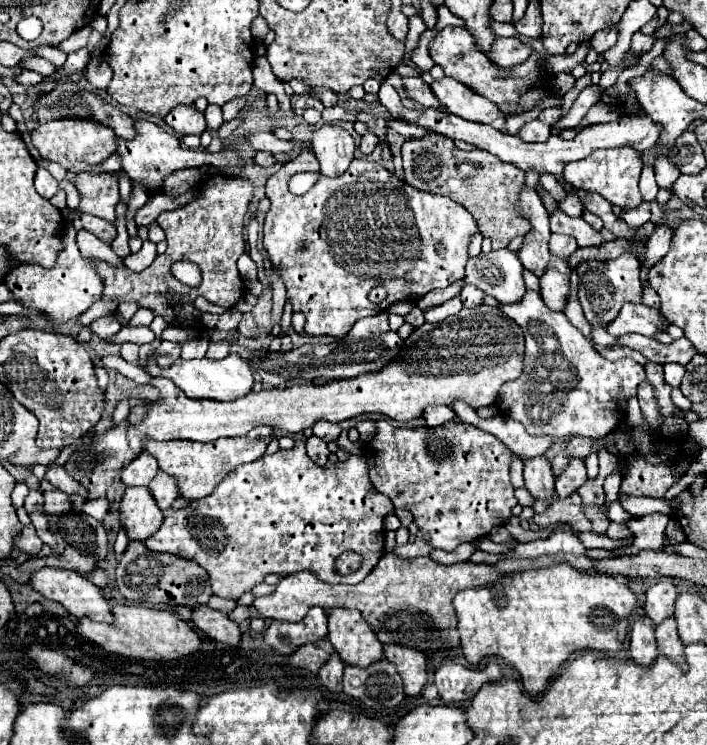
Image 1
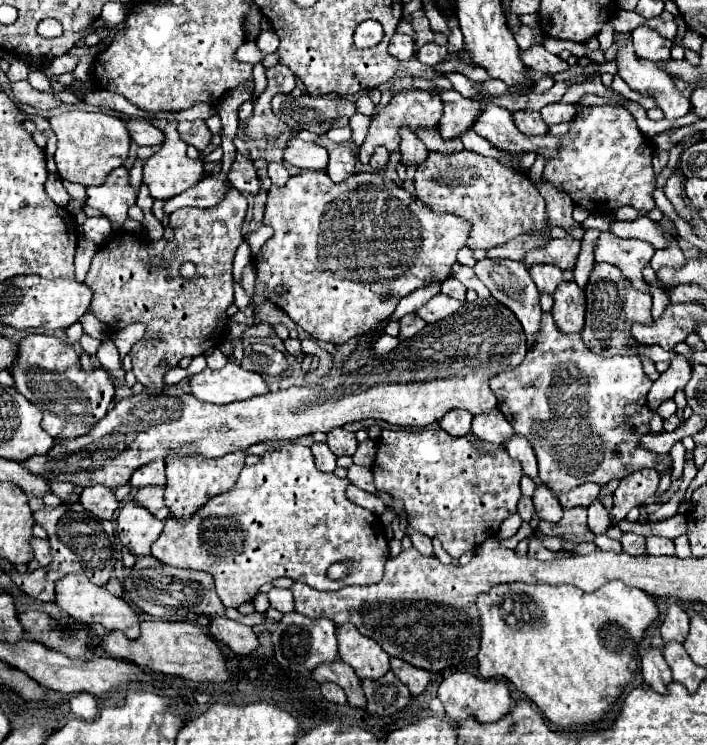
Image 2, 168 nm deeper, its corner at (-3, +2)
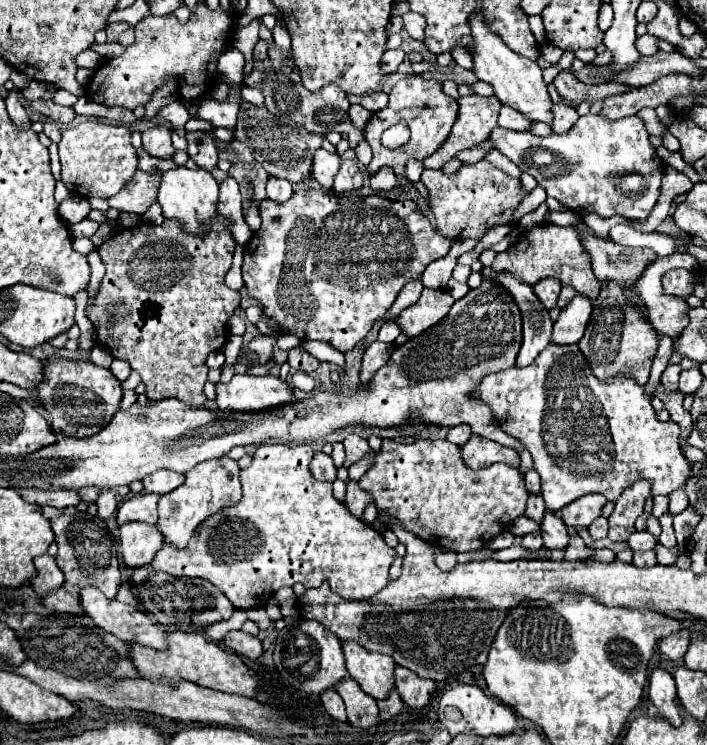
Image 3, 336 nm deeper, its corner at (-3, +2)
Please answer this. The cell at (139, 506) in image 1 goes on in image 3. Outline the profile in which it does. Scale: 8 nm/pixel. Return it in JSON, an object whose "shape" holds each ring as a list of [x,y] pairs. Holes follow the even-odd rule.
{"shape":[[[128,523],[120,527],[120,543],[124,565],[136,569],[152,563],[164,543],[164,537],[160,537],[160,531],[154,525]]]}

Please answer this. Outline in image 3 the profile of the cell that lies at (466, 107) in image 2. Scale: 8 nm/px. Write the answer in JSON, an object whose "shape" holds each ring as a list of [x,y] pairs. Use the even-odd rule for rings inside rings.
{"shape":[[[468,95],[460,97],[460,113],[448,141],[434,155],[424,159],[426,169],[442,169],[458,151],[472,149],[478,143],[486,141],[496,127],[500,101],[498,97]]]}

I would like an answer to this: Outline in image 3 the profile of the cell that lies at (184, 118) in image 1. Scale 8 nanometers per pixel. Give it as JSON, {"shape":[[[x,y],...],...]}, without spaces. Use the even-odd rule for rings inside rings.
{"shape":[[[194,131],[194,133],[186,133],[188,137],[188,149],[186,153],[190,155],[190,159],[204,171],[212,171],[218,163],[218,149],[214,147],[212,139],[204,133],[204,131]]]}

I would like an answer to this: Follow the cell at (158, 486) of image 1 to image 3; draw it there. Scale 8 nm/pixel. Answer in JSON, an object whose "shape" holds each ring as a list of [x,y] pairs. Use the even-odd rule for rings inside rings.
{"shape":[[[138,493],[138,495],[132,495],[130,499],[124,499],[116,515],[118,525],[130,523],[130,521],[142,521],[142,523],[154,525],[158,517],[158,511],[156,511],[158,499],[160,499],[158,495],[148,495],[148,493]]]}

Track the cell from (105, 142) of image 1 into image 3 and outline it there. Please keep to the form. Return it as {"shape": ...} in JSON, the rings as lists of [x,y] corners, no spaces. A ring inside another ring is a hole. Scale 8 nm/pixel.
{"shape":[[[86,121],[62,133],[58,143],[62,163],[62,183],[82,197],[110,199],[134,177],[138,169],[136,149],[130,143],[128,127],[112,127],[98,121]]]}

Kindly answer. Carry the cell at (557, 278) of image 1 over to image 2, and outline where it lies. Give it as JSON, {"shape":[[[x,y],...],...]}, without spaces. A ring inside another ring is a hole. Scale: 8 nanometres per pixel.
{"shape":[[[562,281],[556,291],[552,293],[554,297],[554,307],[552,315],[556,325],[564,333],[574,333],[582,331],[584,327],[584,311],[586,311],[586,299],[584,291],[574,283],[574,281]]]}

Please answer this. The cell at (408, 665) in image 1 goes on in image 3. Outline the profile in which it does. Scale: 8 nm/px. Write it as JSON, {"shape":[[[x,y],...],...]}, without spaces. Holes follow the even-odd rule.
{"shape":[[[396,667],[396,691],[410,709],[426,707],[430,703],[434,689],[436,683],[432,679],[422,679],[406,667]]]}

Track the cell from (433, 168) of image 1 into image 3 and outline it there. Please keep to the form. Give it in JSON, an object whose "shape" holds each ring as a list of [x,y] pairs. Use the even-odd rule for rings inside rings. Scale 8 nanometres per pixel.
{"shape":[[[488,161],[462,165],[460,171],[452,177],[446,177],[442,171],[424,169],[422,183],[430,191],[430,205],[432,213],[436,215],[440,233],[454,241],[480,239],[494,225],[508,225],[510,219],[514,219],[514,209],[524,199],[520,179],[512,179]]]}

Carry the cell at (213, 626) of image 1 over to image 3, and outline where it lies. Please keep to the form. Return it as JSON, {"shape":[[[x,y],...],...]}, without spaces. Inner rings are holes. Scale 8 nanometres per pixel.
{"shape":[[[230,631],[224,637],[224,645],[236,651],[238,655],[244,655],[248,659],[258,659],[262,655],[262,643],[258,637],[246,635],[244,631]]]}

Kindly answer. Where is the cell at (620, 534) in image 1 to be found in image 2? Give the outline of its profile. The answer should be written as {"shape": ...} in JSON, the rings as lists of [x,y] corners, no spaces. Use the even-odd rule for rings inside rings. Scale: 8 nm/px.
{"shape":[[[624,533],[620,543],[622,543],[622,549],[628,551],[630,555],[644,555],[646,553],[646,549],[644,549],[644,535]]]}

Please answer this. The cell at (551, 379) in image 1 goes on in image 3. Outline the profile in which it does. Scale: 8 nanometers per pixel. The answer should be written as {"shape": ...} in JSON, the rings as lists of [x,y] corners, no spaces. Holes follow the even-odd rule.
{"shape":[[[550,343],[532,367],[512,367],[504,373],[484,377],[472,397],[478,397],[490,407],[504,433],[520,439],[528,447],[534,469],[540,471],[542,499],[550,511],[560,511],[564,505],[588,493],[602,493],[608,501],[616,503],[618,495],[640,479],[652,483],[652,497],[670,495],[690,477],[690,465],[678,447],[680,427],[674,421],[660,423],[656,419],[656,411],[652,409],[644,387],[636,385],[636,381],[616,377],[612,383],[602,383],[596,379],[578,345],[562,347]]]}

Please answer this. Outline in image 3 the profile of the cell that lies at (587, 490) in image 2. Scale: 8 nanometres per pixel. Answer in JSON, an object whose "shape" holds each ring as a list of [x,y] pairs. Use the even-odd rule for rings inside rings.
{"shape":[[[592,493],[588,497],[580,497],[580,501],[574,501],[572,505],[566,505],[560,511],[560,517],[568,527],[590,527],[592,521],[602,515],[604,505],[604,497]]]}

